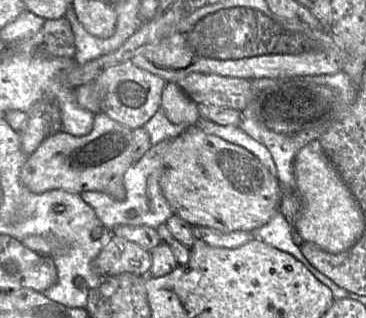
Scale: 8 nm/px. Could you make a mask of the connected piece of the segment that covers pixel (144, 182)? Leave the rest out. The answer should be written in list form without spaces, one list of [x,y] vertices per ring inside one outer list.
[[[164,140],[150,149],[134,163],[123,175],[123,185],[126,191],[124,201],[116,201],[109,195],[98,191],[86,191],[81,199],[93,208],[103,227],[112,230],[116,226],[148,226],[157,229],[161,224],[174,215],[173,210],[165,199],[160,188],[159,180],[163,156],[172,140]]]

